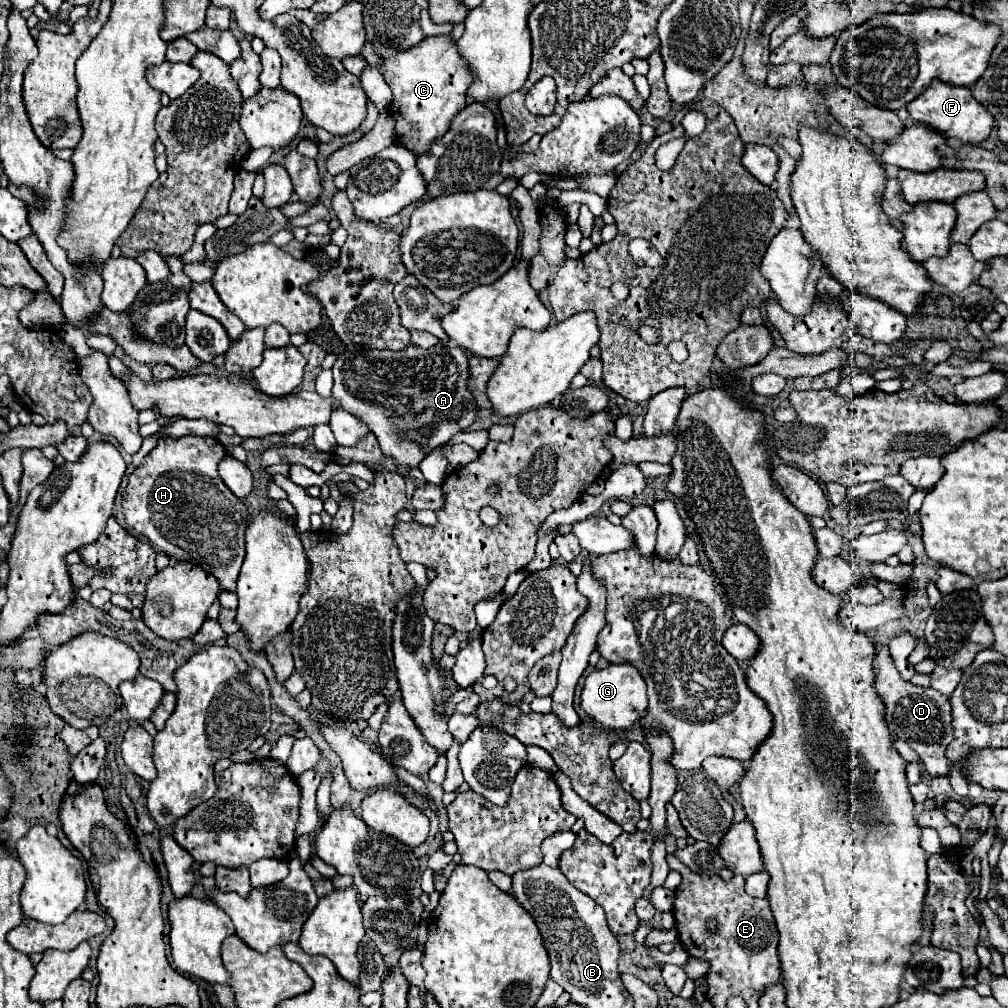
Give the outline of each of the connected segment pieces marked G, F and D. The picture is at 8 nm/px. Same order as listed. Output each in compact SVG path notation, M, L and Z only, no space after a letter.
M609 665L607 669L595 669L587 675L581 691L581 709L609 731L629 729L633 723L645 715L647 689L639 671L633 665Z
M933 79L933 83L917 99L913 99L913 103L907 105L907 111L911 119L935 127L935 131L949 137L959 137L963 143L981 143L987 139L993 127L993 117L981 103L977 103L969 87L955 87L941 79Z
M881 647L875 661L875 689L885 703L885 721L889 731L899 739L905 739L916 753L919 753L925 770L933 777L947 777L949 775L949 762L946 757L947 745L953 741L953 727L951 727L951 705L949 697L939 693L931 687L919 687L911 681L903 679L897 671L889 647Z

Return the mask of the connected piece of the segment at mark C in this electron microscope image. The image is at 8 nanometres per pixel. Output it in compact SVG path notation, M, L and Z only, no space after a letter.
M451 35L425 37L415 47L383 61L383 77L393 91L391 117L395 121L397 139L415 155L425 153L433 139L445 135L453 117L465 109L465 93L473 83L473 73Z

